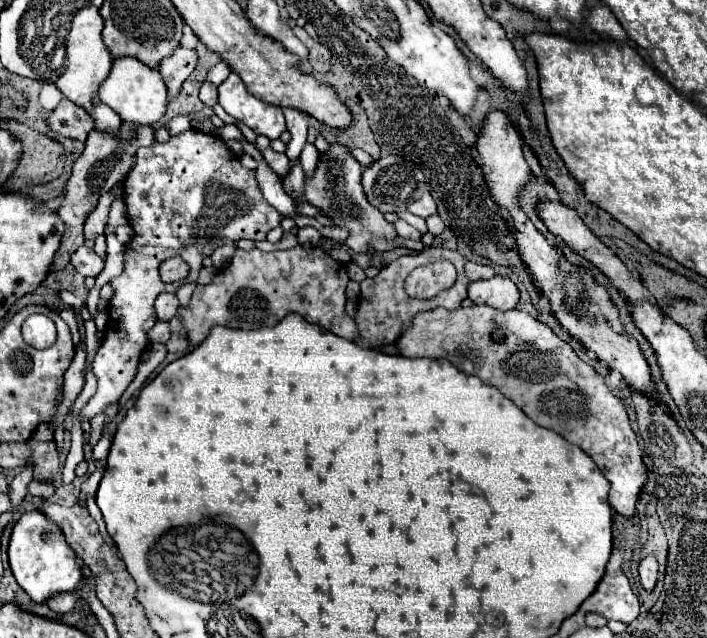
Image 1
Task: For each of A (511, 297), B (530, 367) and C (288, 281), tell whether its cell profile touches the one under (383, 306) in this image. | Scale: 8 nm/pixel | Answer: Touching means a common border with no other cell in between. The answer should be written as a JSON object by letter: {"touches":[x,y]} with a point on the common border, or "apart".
{"A":{"touches":[466,289]},"B":{"touches":[421,312]},"C":{"touches":[357,326]}}

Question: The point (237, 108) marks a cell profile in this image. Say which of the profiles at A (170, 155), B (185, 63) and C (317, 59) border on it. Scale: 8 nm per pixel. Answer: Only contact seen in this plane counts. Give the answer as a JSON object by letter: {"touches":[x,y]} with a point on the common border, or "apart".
{"A":"apart","B":"apart","C":"apart"}

